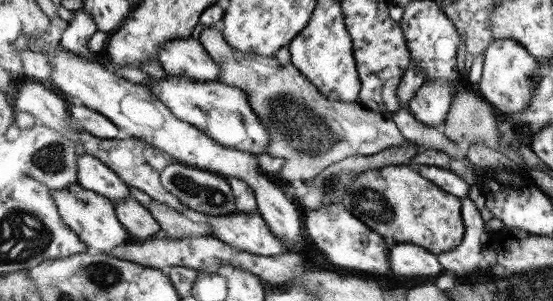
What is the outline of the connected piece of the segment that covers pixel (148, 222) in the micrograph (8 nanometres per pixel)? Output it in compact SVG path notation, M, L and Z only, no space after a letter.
M121 199L116 204L121 222L129 228L133 239L145 240L163 235L160 221L153 216L150 208L145 208L139 200Z

